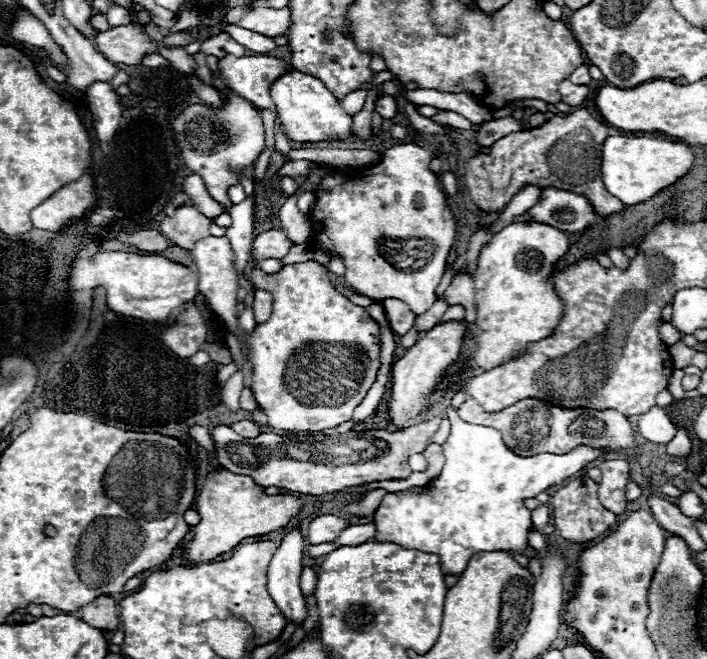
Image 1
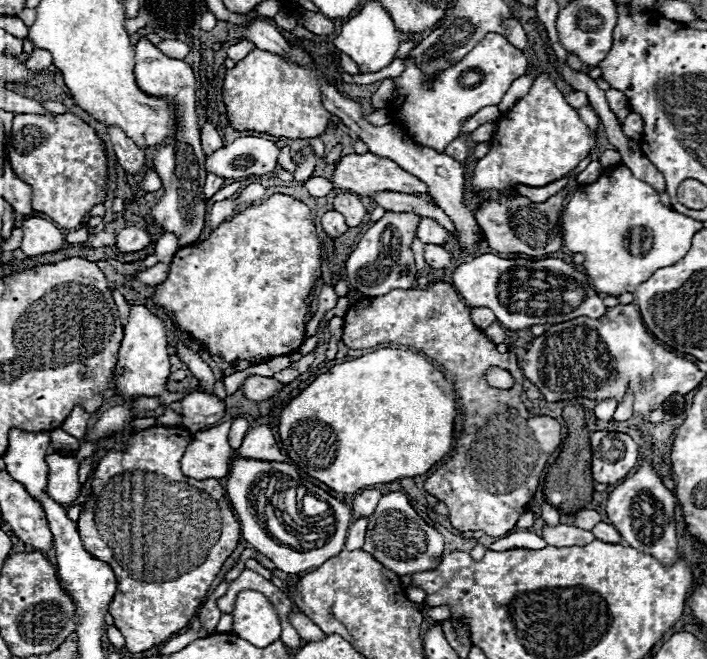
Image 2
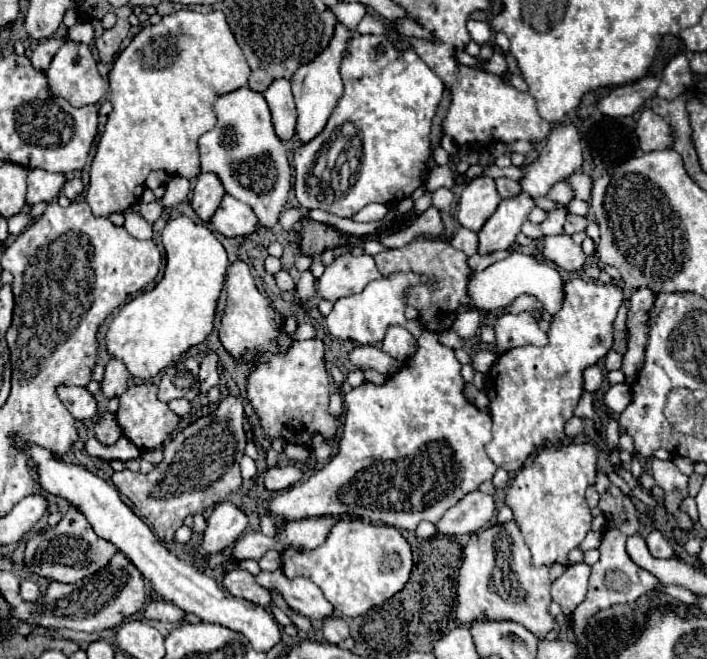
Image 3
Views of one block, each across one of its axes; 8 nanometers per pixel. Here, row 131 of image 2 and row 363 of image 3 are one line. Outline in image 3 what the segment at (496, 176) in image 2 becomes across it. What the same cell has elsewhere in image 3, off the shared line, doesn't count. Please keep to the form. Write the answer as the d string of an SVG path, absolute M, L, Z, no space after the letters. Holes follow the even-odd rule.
M588 278L568 280L564 286L564 304L550 322L548 344L512 348L490 368L486 374L486 394L490 398L494 438L486 446L486 452L498 468L516 472L530 454L564 438L564 422L572 416L584 392L584 368L596 364L614 346L612 324L622 300L622 288L614 284L600 284Z

